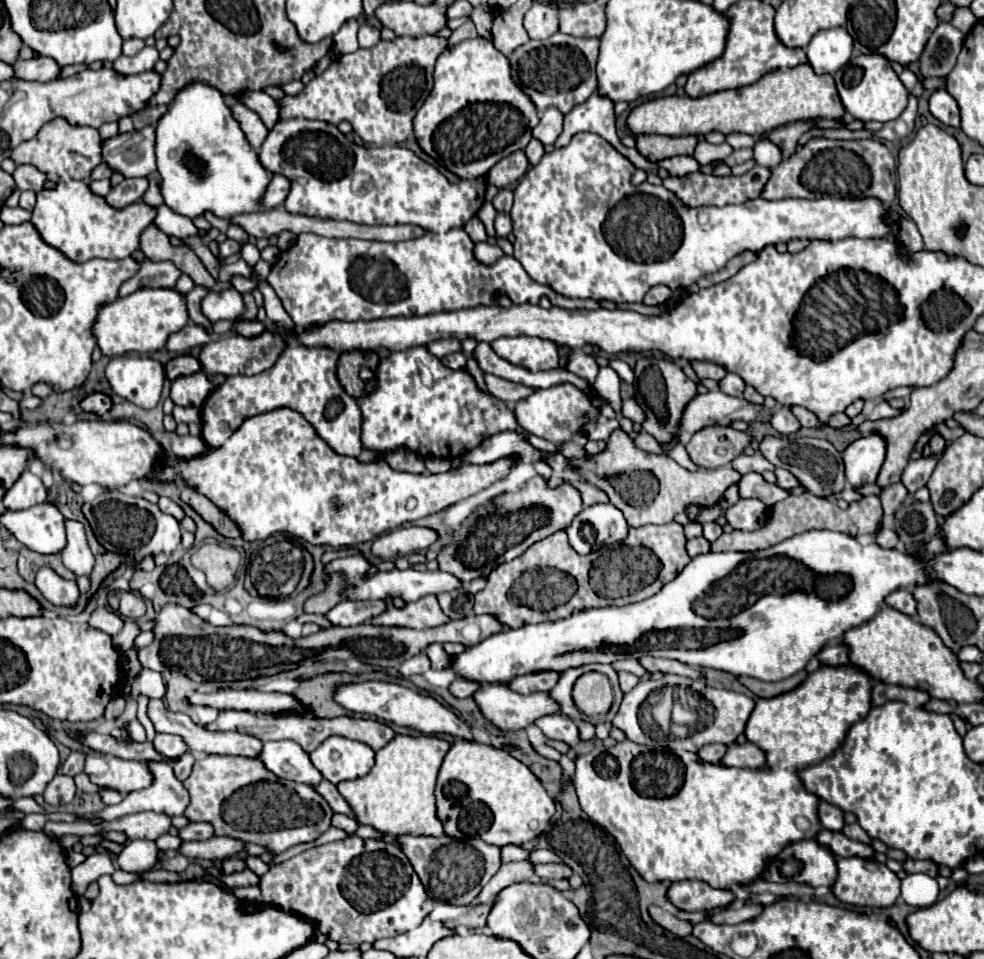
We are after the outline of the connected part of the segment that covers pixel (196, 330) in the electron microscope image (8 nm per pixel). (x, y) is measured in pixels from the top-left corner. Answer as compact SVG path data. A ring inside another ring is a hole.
M189 322L181 332L169 336L167 350L177 352L177 354L183 354L183 352L191 350L193 346L203 346L207 342L211 342L211 334L207 332L207 328Z

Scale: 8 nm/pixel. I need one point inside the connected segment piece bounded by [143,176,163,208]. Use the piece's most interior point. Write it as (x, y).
(152, 196)

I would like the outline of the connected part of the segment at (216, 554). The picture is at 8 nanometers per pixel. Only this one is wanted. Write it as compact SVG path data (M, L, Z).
M203 544L193 556L191 564L207 576L207 584L217 592L225 592L233 582L241 564L241 554L233 546Z

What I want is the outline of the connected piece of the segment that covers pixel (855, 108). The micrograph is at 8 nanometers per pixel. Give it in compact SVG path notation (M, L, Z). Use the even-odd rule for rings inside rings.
M861 54L857 58L851 58L849 64L845 64L835 74L835 84L845 112L849 112L853 118L861 122L889 122L899 118L901 112L907 108L909 92L893 72L889 60L881 54Z

